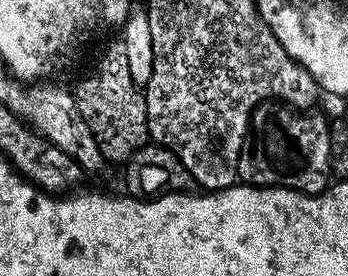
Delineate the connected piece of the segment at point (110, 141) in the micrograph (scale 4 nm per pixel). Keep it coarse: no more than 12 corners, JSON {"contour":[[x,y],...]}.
{"contour":[[123,43],[74,88],[105,160],[149,143],[148,107]]}

